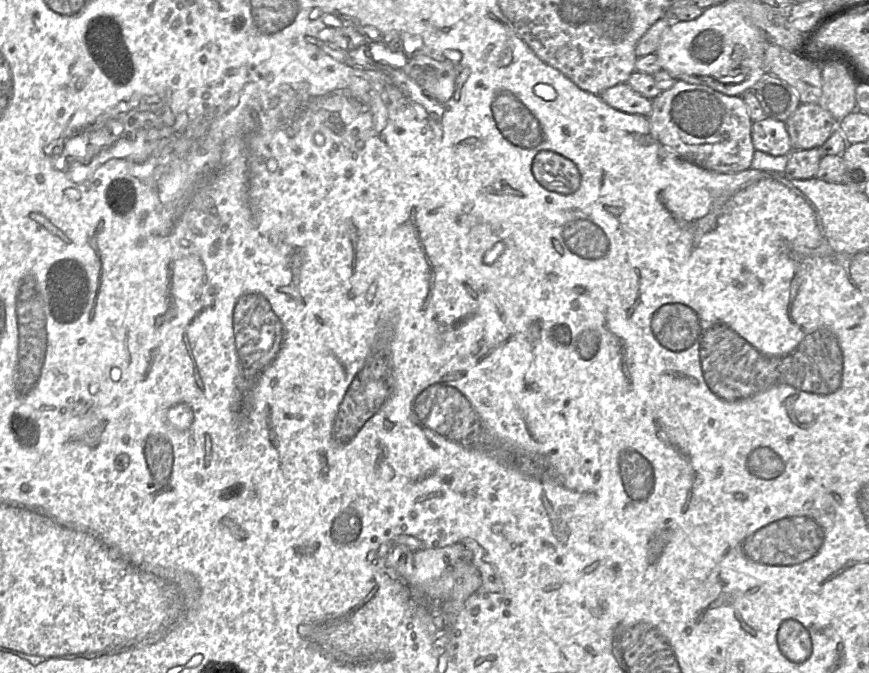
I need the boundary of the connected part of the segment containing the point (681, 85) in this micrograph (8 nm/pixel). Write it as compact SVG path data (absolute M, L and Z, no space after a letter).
M678 80L671 88L652 99L652 109L646 118L652 136L661 145L697 166L719 173L736 173L751 165L755 152L751 138L753 121L741 96L725 95L707 85Z

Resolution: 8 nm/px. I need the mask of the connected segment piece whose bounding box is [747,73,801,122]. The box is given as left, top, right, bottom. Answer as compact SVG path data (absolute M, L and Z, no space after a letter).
M765 73L749 90L760 102L766 117L785 122L801 104L796 90L780 78Z

